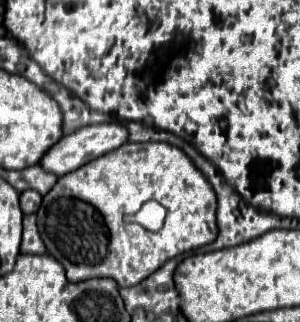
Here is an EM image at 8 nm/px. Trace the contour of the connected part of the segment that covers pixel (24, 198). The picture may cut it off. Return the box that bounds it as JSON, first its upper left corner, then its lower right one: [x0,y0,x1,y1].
[19,189,41,213]

